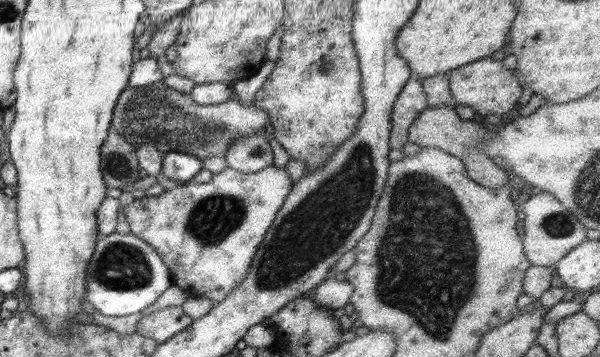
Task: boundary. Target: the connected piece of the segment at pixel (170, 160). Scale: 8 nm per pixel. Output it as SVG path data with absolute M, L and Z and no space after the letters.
M168 152L162 157L160 177L174 181L177 185L187 184L202 169L202 163L194 156L182 152Z

